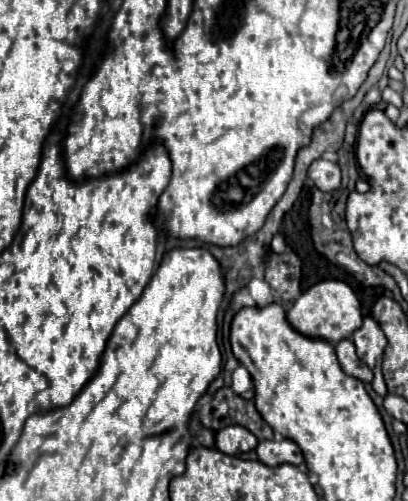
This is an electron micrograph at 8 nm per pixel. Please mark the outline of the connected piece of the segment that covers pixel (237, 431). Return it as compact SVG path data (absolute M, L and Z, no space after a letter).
M227 426L217 432L217 448L223 454L239 456L243 452L253 450L257 442L259 440L253 434L249 434L249 430L245 430L243 426Z

